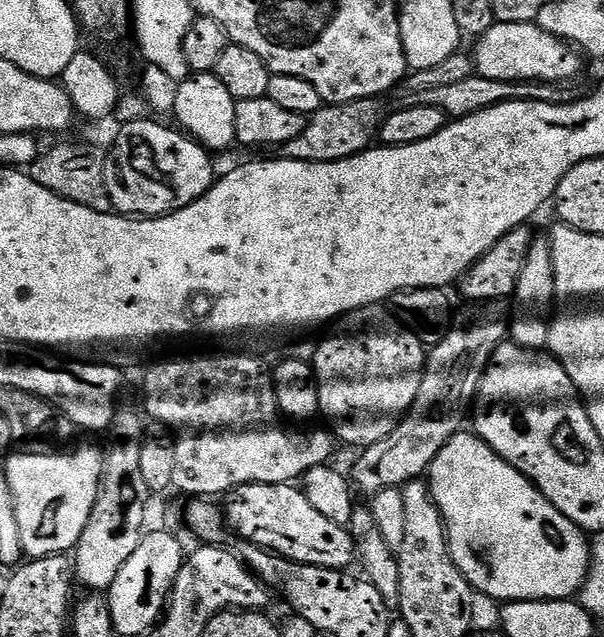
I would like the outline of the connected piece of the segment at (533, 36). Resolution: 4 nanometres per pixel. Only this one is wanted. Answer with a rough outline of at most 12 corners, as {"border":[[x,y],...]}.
{"border":[[530,21],[475,42],[486,79],[568,83],[581,54]]}

